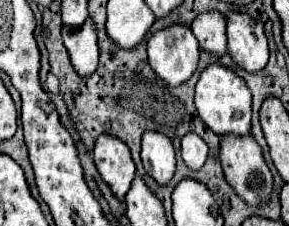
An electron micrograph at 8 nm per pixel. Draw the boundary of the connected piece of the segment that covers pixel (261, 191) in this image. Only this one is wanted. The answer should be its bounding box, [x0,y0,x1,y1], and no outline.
[219,134,273,206]

